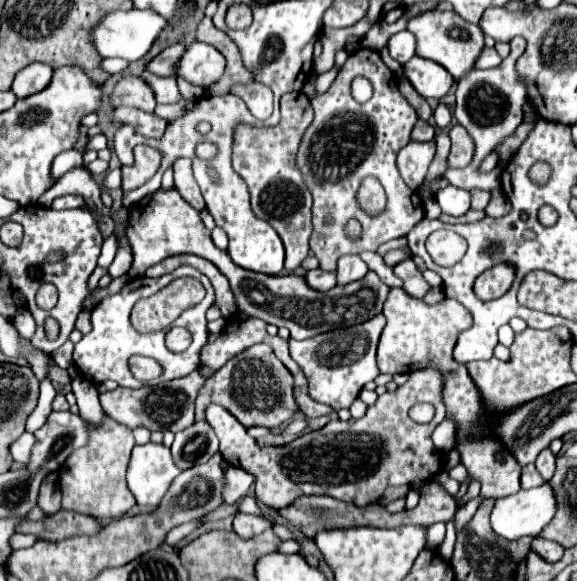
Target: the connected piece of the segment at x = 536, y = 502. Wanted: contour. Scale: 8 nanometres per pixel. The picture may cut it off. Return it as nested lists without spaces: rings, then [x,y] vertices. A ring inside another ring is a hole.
[[[544,484],[538,488],[530,488],[530,490],[520,490],[518,494],[512,494],[506,498],[498,498],[492,508],[492,514],[490,514],[490,526],[498,536],[512,542],[522,536],[540,534],[540,530],[554,518],[554,512],[556,512],[554,492],[548,484]]]

